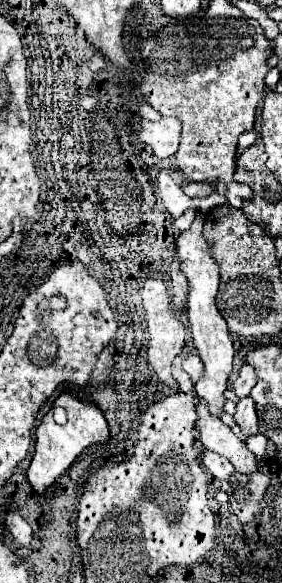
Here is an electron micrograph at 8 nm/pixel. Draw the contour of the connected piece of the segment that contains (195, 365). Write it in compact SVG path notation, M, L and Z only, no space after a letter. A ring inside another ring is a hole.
M188 355L188 357L184 359L184 363L182 363L182 369L190 375L192 381L196 381L198 377L202 377L202 371L204 371L202 361L198 359L198 355Z

